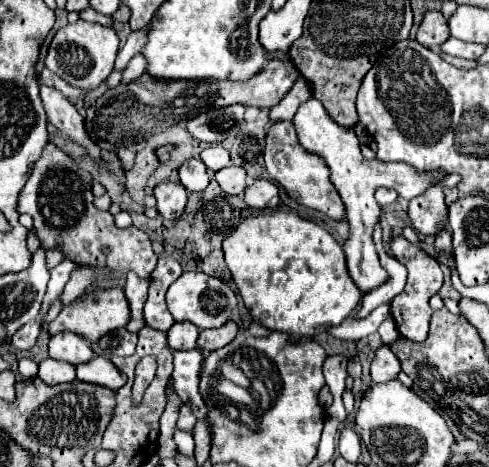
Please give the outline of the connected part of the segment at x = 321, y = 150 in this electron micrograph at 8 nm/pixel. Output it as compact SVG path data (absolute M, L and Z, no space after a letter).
M309 98L307 102L303 102L293 118L295 130L297 130L297 138L299 144L307 150L313 152L317 156L321 156L327 166L333 172L333 184L337 188L337 192L341 194L343 202L345 202L345 210L347 210L347 220L351 224L351 236L345 242L345 256L347 256L347 270L353 278L353 282L359 286L359 290L365 294L367 290L379 286L385 282L387 272L379 266L379 258L373 246L373 224L377 222L381 208L373 198L375 188L379 186L392 186L392 189L398 192L401 199L410 201L415 196L419 196L433 186L441 172L429 172L429 174L419 174L415 168L403 164L403 162L381 162L377 158L367 160L361 150L359 150L359 138L353 132L353 128L341 128L335 120L331 120L331 116L325 112L323 104L315 98Z

